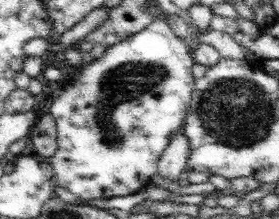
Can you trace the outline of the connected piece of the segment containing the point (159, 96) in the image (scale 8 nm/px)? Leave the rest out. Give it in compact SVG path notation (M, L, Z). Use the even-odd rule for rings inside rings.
M159 19L145 27L143 31L130 35L127 39L115 43L112 47L107 48L100 59L95 59L90 65L87 65L79 72L79 75L61 91L56 99L49 105L48 115L55 120L57 126L56 150L49 156L49 163L53 167L53 173L57 185L64 187L81 199L81 202L89 199L111 199L114 197L130 195L138 192L141 188L152 183L153 176L158 173L158 161L173 140L176 134L184 127L188 107L192 101L192 93L196 78L193 74L193 67L196 65L194 53L188 47L188 40L175 36L175 33L169 28L169 24Z

